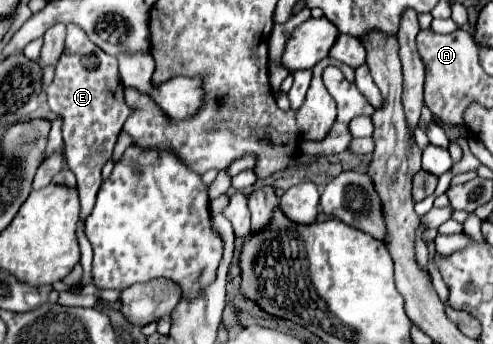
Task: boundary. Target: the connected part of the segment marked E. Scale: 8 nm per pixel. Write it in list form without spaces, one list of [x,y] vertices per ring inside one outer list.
[[[66,24],[64,52],[56,64],[56,74],[52,84],[46,88],[48,104],[54,114],[64,120],[64,154],[66,166],[78,178],[80,192],[80,220],[86,222],[90,216],[96,194],[102,184],[102,166],[112,156],[118,134],[132,112],[124,100],[124,84],[118,72],[118,60],[100,52],[86,32],[78,24]]]

